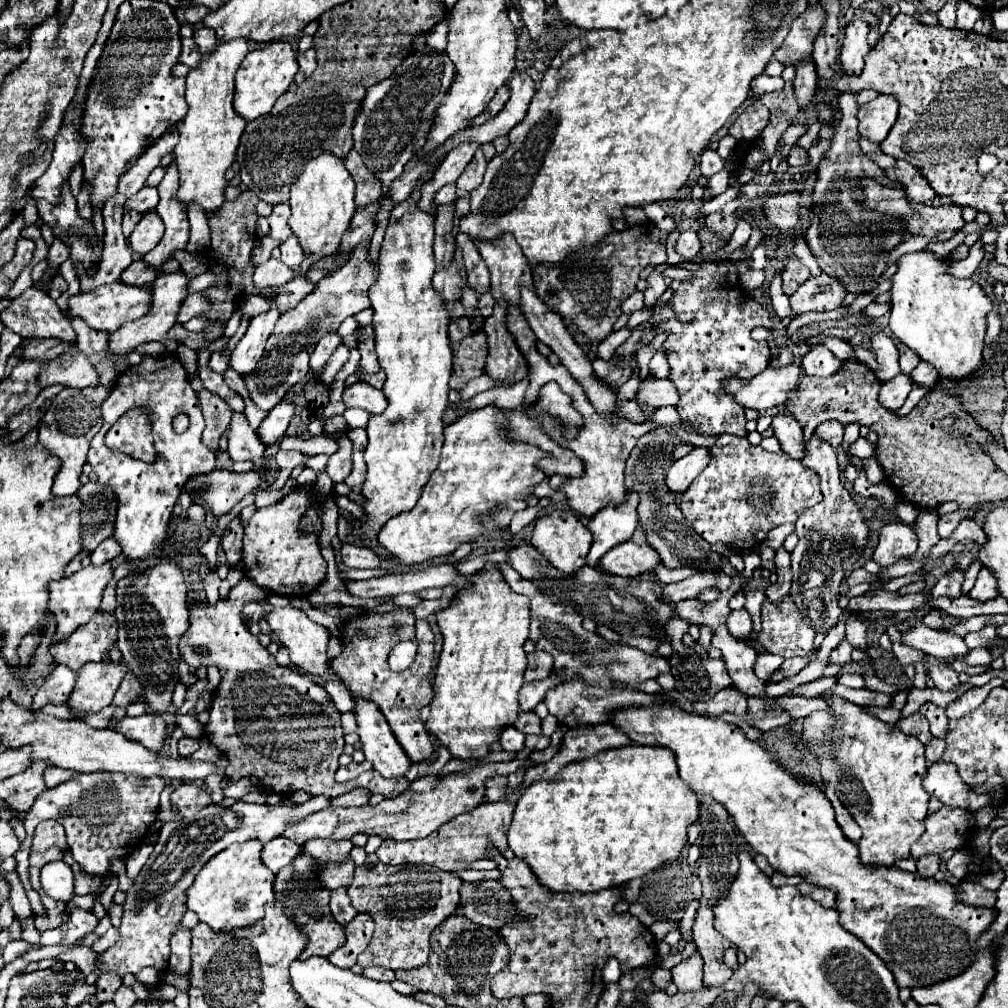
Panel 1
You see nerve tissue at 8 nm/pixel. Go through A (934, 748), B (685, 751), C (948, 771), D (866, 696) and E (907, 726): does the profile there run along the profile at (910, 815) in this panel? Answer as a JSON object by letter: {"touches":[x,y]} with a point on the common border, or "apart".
{"A":{"touches":[925,755]},"B":{"touches":[867,865]},"C":{"touches":[923,781]},"D":{"touches":[845,700]},"E":{"touches":[909,734]}}

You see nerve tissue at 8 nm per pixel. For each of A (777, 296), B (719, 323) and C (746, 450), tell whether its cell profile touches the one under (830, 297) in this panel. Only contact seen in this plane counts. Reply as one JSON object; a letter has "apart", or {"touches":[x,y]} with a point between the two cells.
{"A":{"touches":[791,307]},"B":"apart","C":"apart"}

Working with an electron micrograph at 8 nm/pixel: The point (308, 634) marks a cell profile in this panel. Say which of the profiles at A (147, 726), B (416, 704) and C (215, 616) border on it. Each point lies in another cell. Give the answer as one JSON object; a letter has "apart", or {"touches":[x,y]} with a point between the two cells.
{"A":"apart","B":{"touches":[328,663]},"C":{"touches":[303,671]}}

